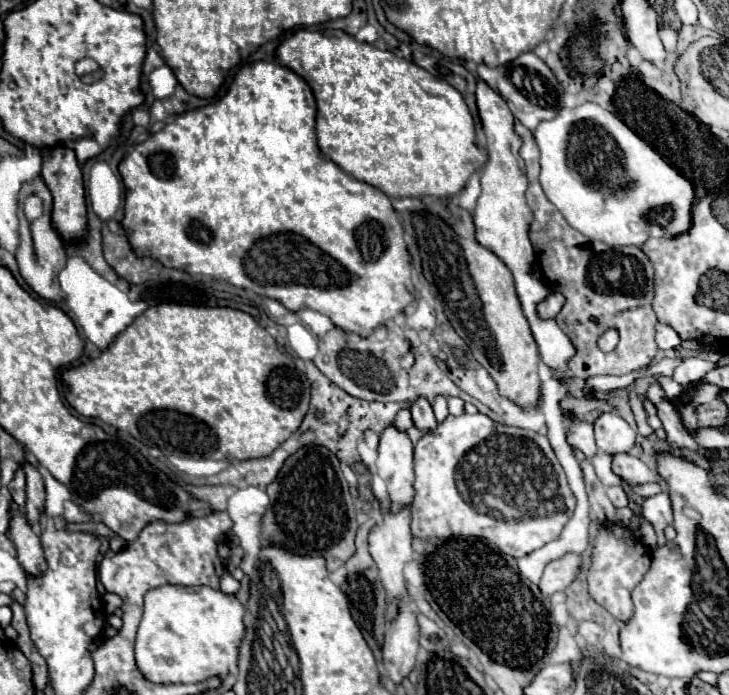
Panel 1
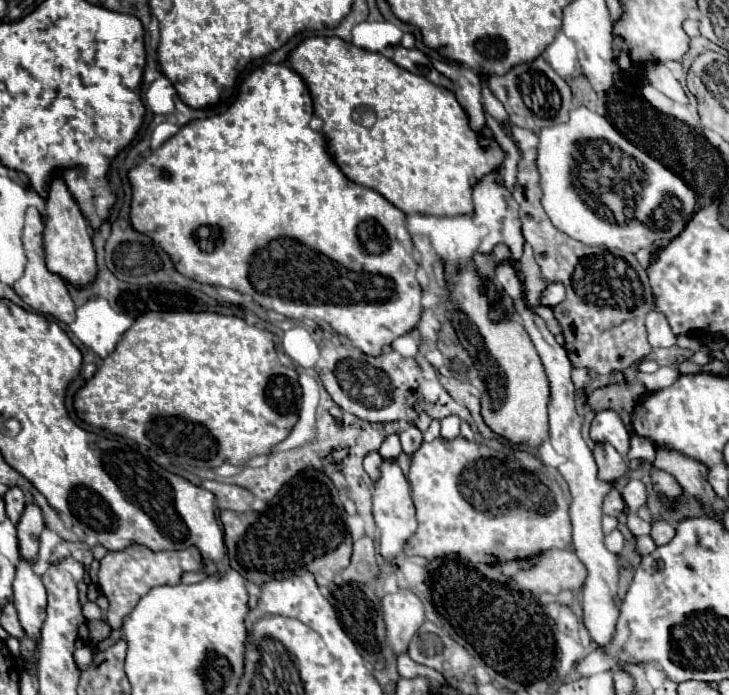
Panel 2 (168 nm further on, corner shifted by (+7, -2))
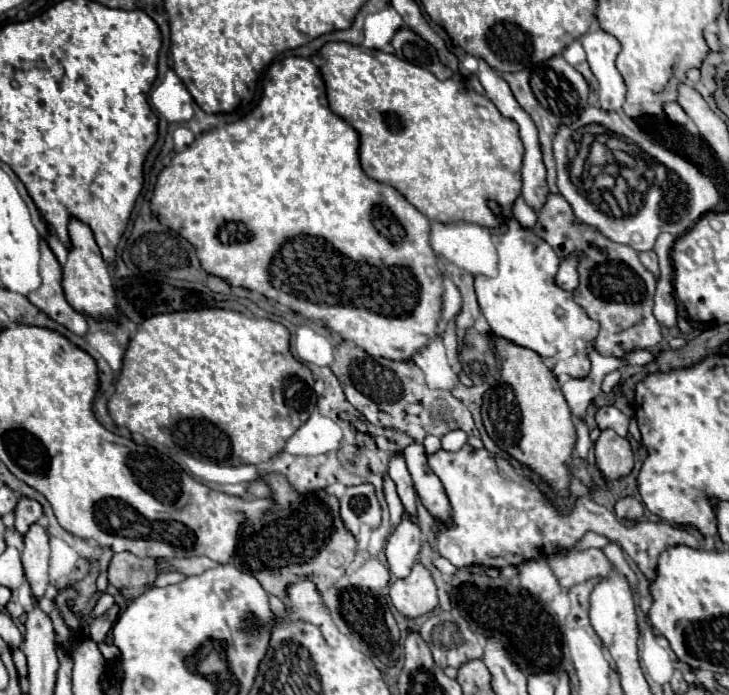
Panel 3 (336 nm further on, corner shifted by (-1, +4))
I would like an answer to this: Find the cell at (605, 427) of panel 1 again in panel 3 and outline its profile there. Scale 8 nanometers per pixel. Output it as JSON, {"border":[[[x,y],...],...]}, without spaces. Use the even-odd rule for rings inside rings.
{"border":[[[601,406],[595,414],[595,420],[597,420],[597,426],[601,430],[605,428],[611,428],[615,430],[619,436],[627,436],[627,424],[629,424],[629,418],[615,406]]]}

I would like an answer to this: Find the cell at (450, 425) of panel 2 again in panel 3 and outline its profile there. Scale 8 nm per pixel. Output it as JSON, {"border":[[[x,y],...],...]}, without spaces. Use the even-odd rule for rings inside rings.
{"border":[[[453,430],[441,438],[441,448],[447,452],[457,452],[467,442],[467,434],[463,430]]]}

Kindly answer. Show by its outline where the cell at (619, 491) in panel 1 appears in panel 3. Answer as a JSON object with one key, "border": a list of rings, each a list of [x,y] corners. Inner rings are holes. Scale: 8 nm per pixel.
{"border":[[[621,498],[617,504],[615,504],[615,514],[619,520],[639,520],[643,516],[643,504],[637,500],[637,498]]]}

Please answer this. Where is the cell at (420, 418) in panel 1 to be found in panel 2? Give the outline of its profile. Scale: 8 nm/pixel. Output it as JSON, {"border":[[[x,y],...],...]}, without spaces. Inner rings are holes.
{"border":[[[413,424],[405,430],[401,430],[399,436],[401,436],[403,452],[407,452],[407,454],[413,454],[413,450],[417,450],[417,446],[421,446],[421,442],[423,442],[423,432]]]}

